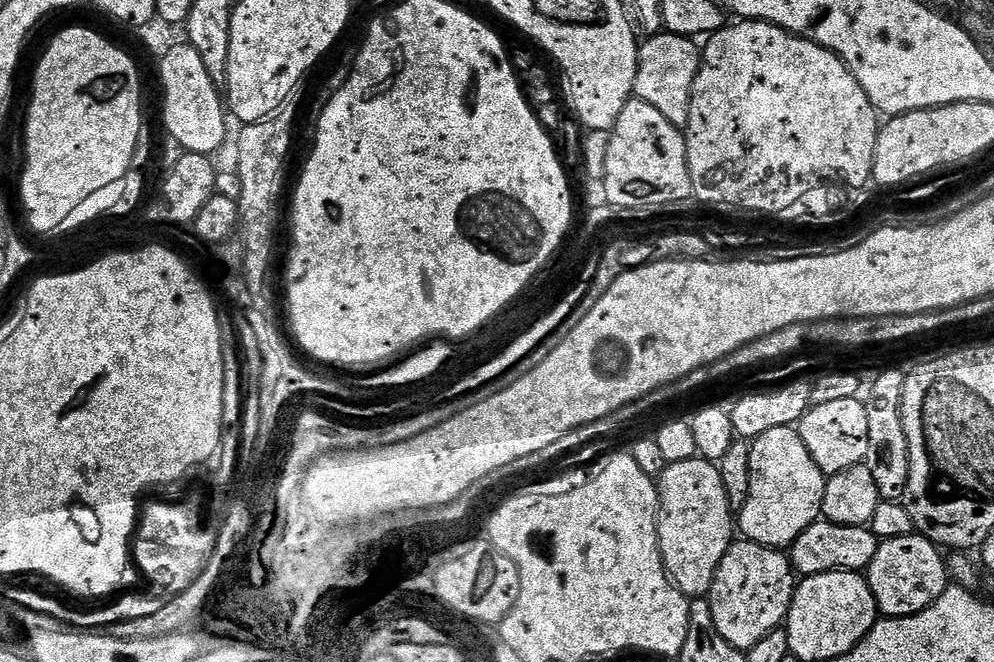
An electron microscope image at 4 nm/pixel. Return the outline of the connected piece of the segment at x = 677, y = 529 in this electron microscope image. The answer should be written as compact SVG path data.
M697 458L687 460L686 462L674 462L668 466L668 469L658 478L658 491L660 493L660 553L664 559L664 569L667 570L669 576L672 577L672 583L689 598L707 597L708 591L712 589L714 582L714 574L718 570L718 566L722 562L722 558L726 554L726 550L734 542L732 536L732 528L734 532L734 509L730 506L730 502L726 498L726 486L722 486L722 474L719 467L713 461Z

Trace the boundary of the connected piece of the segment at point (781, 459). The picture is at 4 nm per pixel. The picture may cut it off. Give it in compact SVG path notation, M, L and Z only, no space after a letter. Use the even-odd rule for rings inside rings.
M795 427L766 430L756 440L751 441L750 450L750 494L746 506L738 509L738 528L745 537L755 544L764 544L767 548L787 549L801 536L815 520L821 519L824 510L824 486L826 477L822 469L814 462L810 450L802 442Z

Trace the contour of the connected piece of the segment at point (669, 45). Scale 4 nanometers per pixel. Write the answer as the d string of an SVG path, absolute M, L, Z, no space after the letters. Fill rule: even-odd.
M667 30L649 35L647 39L648 41L640 44L640 65L636 75L635 95L650 102L650 106L654 106L654 110L658 110L658 114L662 114L666 122L678 129L687 129L692 87L700 73L701 45L693 37L679 36Z

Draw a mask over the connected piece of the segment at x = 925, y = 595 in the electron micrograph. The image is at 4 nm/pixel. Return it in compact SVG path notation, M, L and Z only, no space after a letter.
M925 536L880 540L874 562L866 570L866 579L876 599L876 607L885 617L913 616L926 610L950 586L949 565L941 549Z

